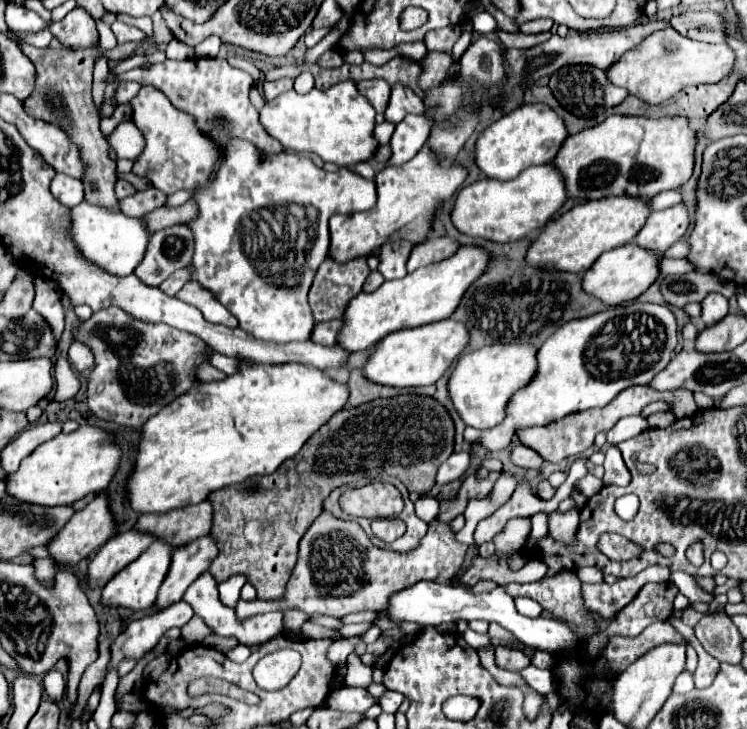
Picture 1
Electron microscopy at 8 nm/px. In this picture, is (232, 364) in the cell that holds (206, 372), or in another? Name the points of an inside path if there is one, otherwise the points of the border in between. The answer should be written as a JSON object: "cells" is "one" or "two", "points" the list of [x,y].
{"cells":"two","points":[[209,362],[214,367],[216,367],[216,369],[219,370]]}

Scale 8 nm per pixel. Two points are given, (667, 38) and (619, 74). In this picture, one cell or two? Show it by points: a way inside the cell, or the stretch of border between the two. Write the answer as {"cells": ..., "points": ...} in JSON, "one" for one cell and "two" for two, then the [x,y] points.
{"cells":"one","points":[[646,56]]}

